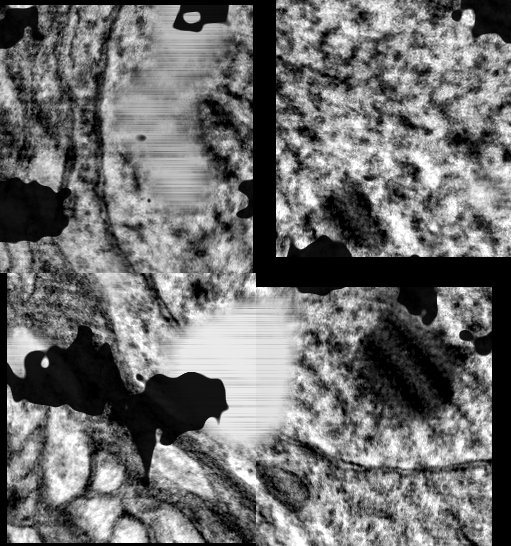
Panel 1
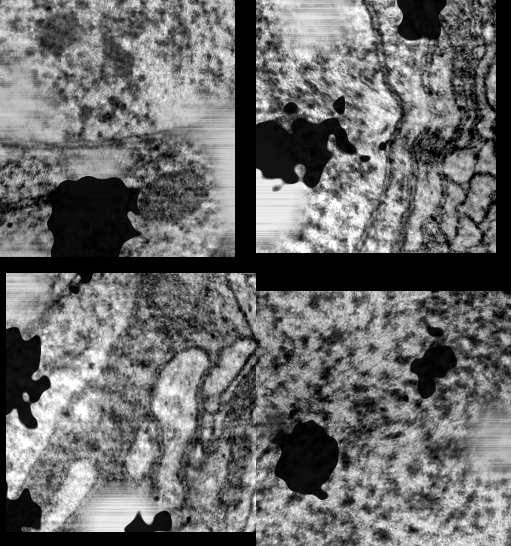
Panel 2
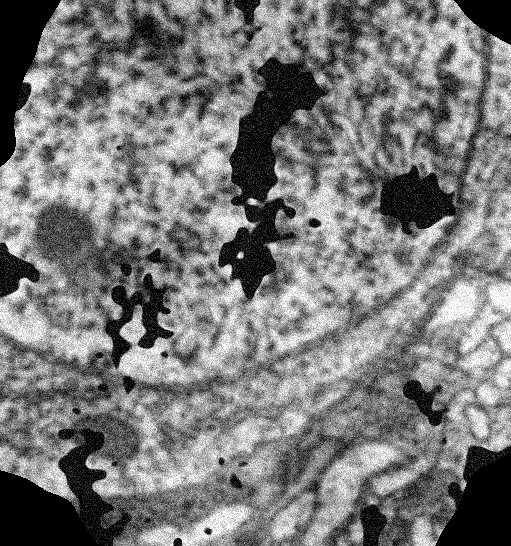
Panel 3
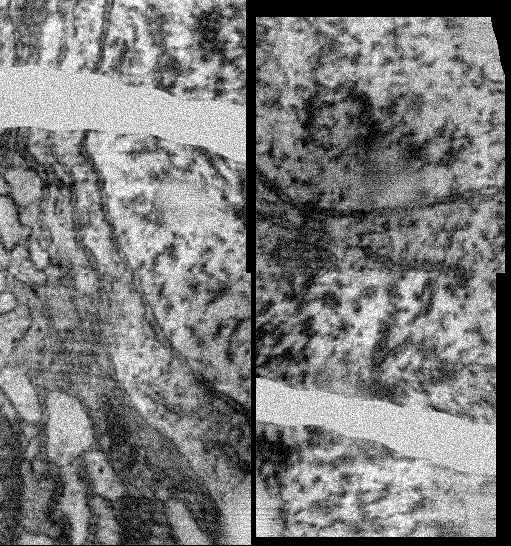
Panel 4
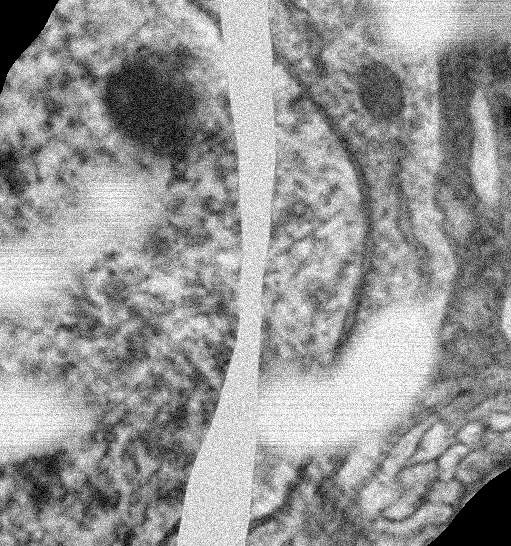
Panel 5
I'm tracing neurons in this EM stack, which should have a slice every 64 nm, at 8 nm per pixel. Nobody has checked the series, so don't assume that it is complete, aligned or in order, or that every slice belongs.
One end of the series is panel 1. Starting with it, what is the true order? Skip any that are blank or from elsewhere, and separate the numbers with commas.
1, 5, 3, 2, 4

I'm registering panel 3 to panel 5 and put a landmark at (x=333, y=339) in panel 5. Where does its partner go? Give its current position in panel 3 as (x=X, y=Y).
(x=325, y=331)

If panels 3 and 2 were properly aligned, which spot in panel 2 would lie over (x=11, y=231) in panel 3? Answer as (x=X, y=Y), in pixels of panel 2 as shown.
(x=16, y=60)

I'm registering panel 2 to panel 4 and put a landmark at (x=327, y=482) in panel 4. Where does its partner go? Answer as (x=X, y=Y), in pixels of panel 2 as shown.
(x=382, y=472)

